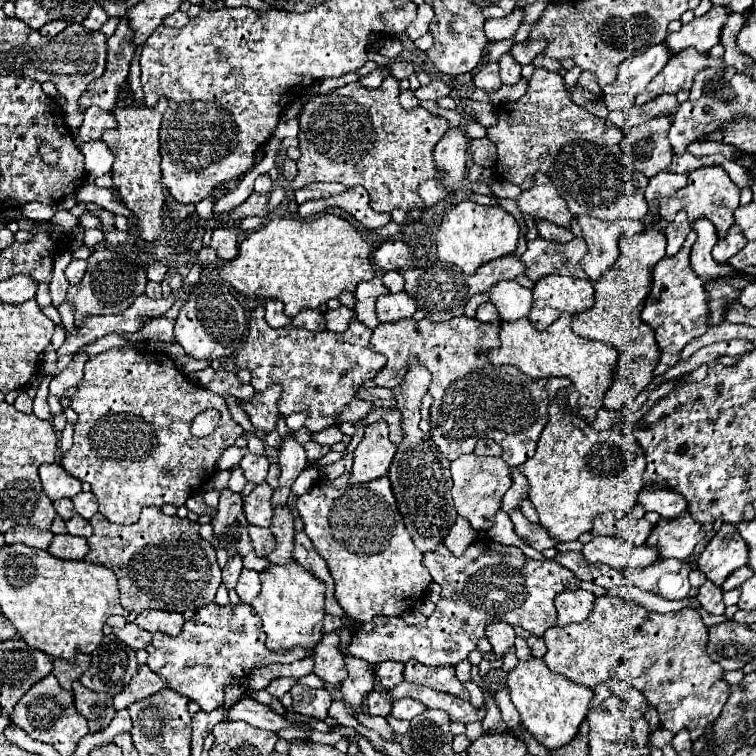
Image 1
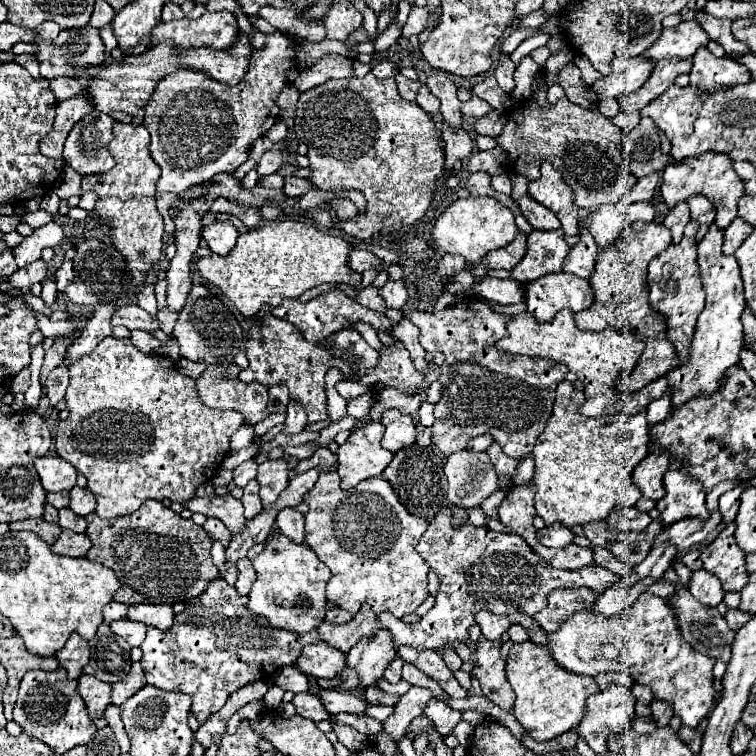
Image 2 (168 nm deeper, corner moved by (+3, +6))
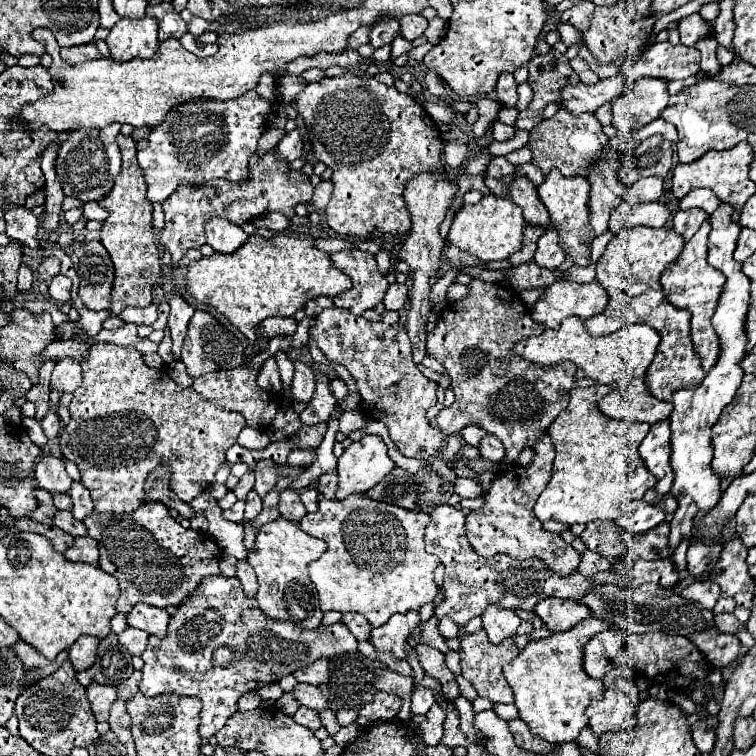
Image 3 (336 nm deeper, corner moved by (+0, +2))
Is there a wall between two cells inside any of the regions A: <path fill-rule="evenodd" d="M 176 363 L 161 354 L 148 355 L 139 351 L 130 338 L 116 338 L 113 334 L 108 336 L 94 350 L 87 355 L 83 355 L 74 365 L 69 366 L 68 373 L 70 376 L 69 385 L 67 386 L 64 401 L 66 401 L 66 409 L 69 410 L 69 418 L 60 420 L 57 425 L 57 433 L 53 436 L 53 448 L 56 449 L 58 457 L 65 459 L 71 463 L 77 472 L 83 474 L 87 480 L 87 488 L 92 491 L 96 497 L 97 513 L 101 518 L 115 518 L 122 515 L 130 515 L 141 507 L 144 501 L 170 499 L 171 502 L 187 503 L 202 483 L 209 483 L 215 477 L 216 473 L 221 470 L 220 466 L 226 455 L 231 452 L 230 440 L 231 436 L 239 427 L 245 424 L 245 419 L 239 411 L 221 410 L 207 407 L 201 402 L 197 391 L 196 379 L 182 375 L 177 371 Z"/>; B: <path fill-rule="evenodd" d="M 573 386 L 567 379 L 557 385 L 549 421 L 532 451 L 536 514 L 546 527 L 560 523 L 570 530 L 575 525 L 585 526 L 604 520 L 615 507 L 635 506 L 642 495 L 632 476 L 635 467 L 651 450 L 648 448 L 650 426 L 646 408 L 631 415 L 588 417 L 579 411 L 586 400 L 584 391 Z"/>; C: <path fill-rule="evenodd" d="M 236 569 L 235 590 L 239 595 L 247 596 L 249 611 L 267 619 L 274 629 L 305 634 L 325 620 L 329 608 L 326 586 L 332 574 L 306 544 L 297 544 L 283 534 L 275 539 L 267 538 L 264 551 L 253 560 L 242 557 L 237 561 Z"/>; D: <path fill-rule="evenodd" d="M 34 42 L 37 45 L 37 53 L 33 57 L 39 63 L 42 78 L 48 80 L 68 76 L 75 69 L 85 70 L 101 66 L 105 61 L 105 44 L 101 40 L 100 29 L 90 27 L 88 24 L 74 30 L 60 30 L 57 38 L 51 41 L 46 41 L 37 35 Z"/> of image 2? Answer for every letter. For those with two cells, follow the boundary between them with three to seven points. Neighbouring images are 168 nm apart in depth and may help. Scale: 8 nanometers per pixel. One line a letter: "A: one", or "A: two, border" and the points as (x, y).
A: one
B: one
C: two, border (252, 560), (251, 564), (254, 568), (255, 579), (247, 595)
D: one

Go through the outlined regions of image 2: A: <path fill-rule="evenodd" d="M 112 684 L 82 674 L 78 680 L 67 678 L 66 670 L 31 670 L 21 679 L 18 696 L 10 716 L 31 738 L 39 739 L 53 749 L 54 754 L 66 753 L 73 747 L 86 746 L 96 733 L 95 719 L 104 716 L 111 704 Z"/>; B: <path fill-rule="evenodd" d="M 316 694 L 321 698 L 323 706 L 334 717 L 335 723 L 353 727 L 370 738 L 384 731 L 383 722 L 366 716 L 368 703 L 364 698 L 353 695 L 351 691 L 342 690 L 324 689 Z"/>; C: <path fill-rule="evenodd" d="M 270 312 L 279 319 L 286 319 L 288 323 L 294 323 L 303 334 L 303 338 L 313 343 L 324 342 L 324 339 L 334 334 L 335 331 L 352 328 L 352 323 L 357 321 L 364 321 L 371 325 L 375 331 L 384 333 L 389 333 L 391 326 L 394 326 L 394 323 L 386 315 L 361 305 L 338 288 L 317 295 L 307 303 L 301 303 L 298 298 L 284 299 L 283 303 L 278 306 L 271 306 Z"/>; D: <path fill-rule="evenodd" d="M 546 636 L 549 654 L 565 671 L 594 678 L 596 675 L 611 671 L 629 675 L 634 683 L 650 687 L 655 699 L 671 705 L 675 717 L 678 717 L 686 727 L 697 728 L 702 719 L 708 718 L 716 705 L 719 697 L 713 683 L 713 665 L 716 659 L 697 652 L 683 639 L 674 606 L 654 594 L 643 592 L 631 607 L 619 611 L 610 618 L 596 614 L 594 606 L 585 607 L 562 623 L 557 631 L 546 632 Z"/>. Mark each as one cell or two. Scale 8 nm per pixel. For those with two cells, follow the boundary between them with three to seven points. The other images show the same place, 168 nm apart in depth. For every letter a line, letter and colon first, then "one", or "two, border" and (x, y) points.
A: two, border (78, 680), (76, 690), (92, 721)
B: two, border (332, 716), (338, 712), (365, 716)
C: one
D: one

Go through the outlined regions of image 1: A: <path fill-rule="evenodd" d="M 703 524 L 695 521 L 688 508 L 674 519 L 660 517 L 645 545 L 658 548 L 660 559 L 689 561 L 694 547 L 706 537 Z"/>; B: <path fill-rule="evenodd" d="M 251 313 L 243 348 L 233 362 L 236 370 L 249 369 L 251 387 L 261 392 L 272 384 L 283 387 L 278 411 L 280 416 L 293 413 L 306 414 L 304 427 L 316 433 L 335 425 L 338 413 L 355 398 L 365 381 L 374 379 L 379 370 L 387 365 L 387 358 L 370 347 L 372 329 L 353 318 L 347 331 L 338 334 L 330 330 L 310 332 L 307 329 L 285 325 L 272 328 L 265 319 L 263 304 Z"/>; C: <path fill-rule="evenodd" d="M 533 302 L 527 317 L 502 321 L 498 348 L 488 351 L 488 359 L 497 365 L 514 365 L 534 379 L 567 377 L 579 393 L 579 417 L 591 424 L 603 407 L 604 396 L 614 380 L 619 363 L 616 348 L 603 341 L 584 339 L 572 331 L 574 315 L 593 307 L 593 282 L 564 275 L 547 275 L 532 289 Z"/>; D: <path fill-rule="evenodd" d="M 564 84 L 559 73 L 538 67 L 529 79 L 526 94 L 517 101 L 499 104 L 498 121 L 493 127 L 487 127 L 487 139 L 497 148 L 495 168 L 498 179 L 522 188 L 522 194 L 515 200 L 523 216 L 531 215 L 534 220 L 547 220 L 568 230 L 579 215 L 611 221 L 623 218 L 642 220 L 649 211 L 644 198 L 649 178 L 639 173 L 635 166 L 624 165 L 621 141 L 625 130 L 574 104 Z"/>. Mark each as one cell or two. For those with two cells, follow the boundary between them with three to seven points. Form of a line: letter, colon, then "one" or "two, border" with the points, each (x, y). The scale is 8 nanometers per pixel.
A: one
B: one
C: two, border (573, 315), (564, 311), (542, 330), (536, 328), (527, 317)
D: two, border (523, 190), (532, 186), (533, 177), (539, 171), (543, 172), (576, 216)

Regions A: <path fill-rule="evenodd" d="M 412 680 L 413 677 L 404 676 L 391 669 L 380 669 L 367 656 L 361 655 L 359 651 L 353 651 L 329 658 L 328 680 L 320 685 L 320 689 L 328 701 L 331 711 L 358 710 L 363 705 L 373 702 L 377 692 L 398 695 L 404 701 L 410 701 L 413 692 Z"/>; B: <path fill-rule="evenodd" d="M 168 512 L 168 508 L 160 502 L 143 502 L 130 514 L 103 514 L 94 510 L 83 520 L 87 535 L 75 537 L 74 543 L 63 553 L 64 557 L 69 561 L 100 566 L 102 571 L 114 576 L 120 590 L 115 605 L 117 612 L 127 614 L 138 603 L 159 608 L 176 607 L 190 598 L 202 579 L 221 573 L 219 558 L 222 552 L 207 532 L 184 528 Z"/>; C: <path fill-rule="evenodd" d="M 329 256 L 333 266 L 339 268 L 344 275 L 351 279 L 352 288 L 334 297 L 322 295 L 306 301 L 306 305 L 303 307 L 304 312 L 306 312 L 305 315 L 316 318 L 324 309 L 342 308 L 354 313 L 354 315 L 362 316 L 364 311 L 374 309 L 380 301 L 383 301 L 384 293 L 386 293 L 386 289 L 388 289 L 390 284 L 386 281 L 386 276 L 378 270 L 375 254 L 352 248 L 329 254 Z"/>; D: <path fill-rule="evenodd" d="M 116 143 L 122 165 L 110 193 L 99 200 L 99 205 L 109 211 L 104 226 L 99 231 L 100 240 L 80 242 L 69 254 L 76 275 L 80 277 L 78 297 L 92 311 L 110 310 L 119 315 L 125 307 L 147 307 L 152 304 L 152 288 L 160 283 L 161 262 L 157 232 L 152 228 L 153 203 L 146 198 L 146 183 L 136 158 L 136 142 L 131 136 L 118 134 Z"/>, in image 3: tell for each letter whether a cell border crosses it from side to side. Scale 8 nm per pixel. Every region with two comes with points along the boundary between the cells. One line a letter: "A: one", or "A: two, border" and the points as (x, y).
A: one
B: two, border (87, 533), (97, 543), (99, 565)
C: one
D: two, border (100, 240), (107, 250), (113, 265), (113, 282), (110, 292), (109, 309)

